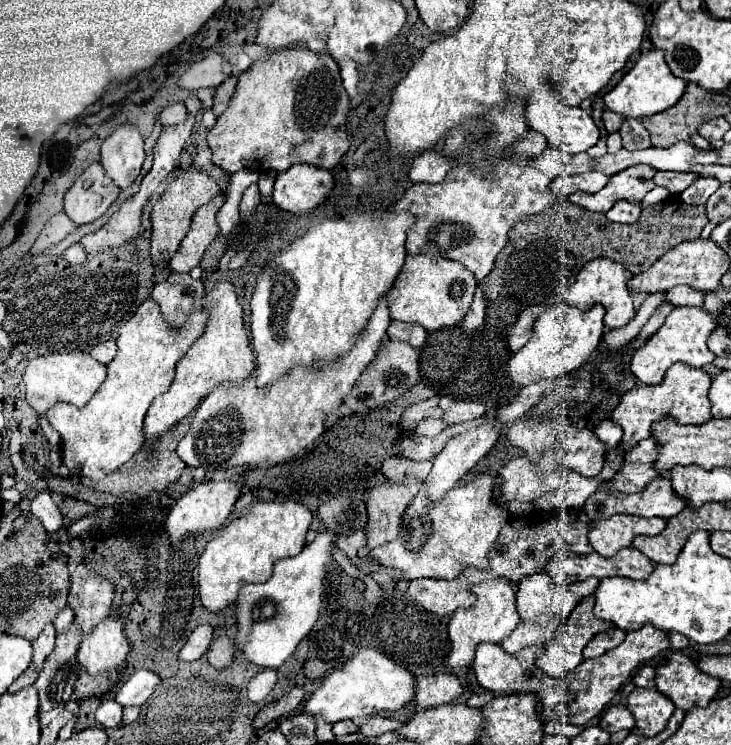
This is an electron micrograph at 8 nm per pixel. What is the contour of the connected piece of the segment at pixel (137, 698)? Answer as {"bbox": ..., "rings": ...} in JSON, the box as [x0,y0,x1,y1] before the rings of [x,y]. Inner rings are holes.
{"bbox":[116,669,160,705],"rings":[[[148,669],[136,671],[128,681],[122,683],[122,687],[116,691],[116,701],[120,705],[142,705],[160,683],[160,677]]]}

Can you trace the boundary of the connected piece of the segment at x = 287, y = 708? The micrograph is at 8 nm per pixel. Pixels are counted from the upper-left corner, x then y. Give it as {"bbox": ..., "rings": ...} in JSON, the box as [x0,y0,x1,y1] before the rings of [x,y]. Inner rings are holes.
{"bbox":[252,687,304,729],"rings":[[[300,687],[290,689],[282,699],[266,705],[266,707],[254,717],[252,727],[254,727],[254,729],[262,729],[262,727],[266,727],[270,721],[274,721],[274,719],[288,717],[288,715],[300,705],[302,697],[304,697],[304,689],[300,689]]]}

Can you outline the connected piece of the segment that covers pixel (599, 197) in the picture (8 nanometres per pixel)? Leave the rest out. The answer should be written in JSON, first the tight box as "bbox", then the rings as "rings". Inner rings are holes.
{"bbox":[568,165,654,213],"rings":[[[640,165],[628,167],[628,171],[620,171],[620,175],[612,175],[608,185],[596,195],[576,191],[568,197],[568,201],[586,211],[606,213],[620,199],[626,199],[630,203],[640,203],[644,195],[654,189],[652,177],[654,171],[650,167],[640,167]]]}

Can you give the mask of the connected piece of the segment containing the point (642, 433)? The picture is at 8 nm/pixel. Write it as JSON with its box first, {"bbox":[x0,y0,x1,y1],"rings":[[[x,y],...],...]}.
{"bbox":[612,363,710,455],"rings":[[[676,363],[676,367],[668,369],[668,375],[664,381],[656,387],[638,385],[638,389],[632,389],[622,395],[620,405],[612,411],[612,423],[620,425],[624,435],[620,441],[620,453],[626,455],[632,451],[632,447],[638,445],[638,441],[648,439],[652,435],[654,423],[662,421],[664,417],[672,417],[678,425],[702,425],[710,415],[708,407],[708,389],[710,389],[710,375],[702,369],[688,367],[684,363]]]}

